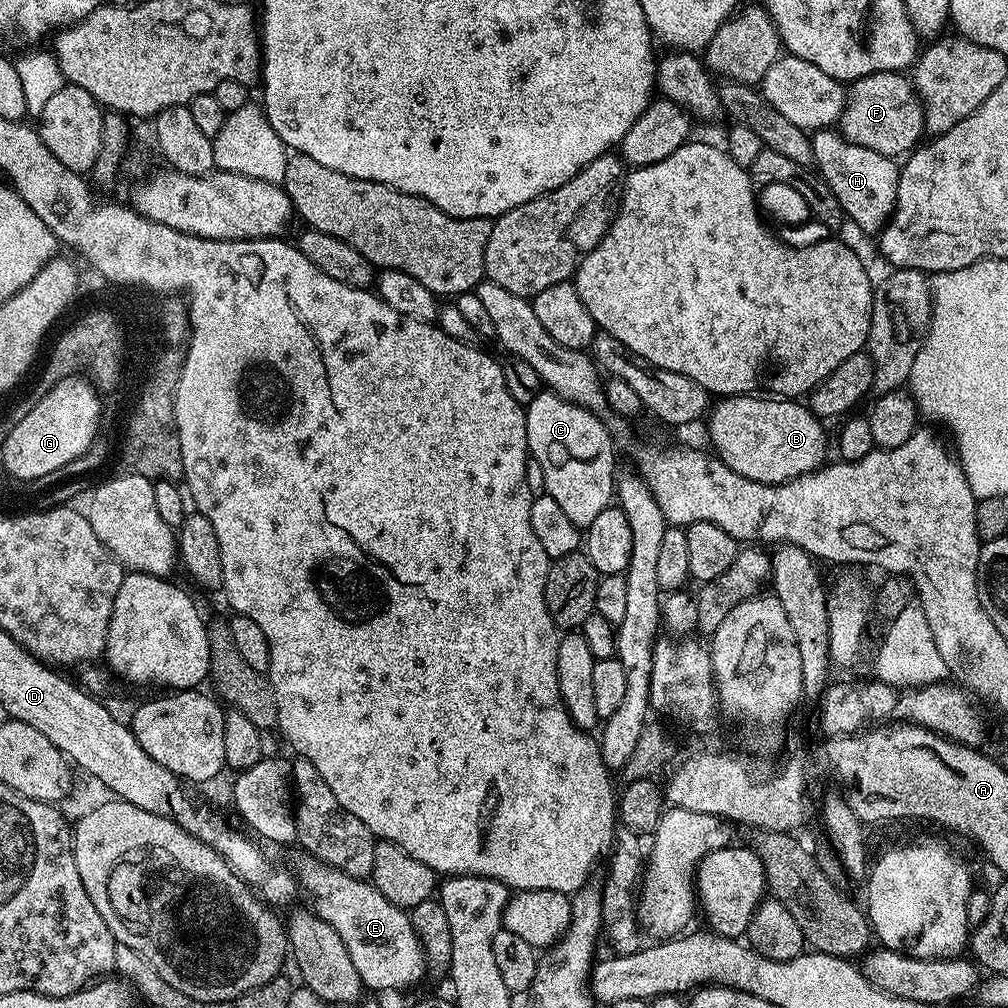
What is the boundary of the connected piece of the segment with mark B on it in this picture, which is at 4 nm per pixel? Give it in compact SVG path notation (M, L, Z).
M760 394L726 396L711 405L706 421L708 436L716 447L715 455L730 470L763 484L785 484L795 476L817 471L824 456L821 421L795 399L763 400L762 397Z

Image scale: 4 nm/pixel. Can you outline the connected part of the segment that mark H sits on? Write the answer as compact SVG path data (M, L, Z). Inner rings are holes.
M820 130L812 136L815 171L834 198L838 198L840 208L851 223L853 220L864 232L884 232L896 210L896 187L900 181L897 161L878 154L878 150L866 150L866 146L851 144L835 131L830 131Z

